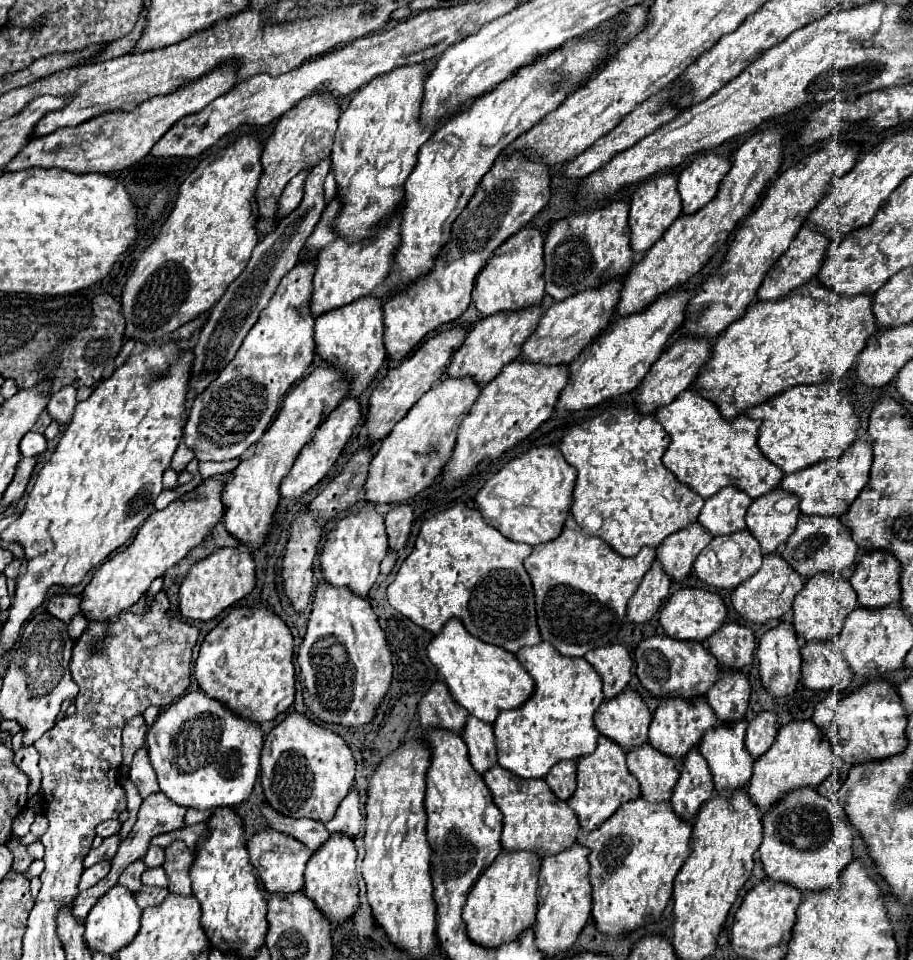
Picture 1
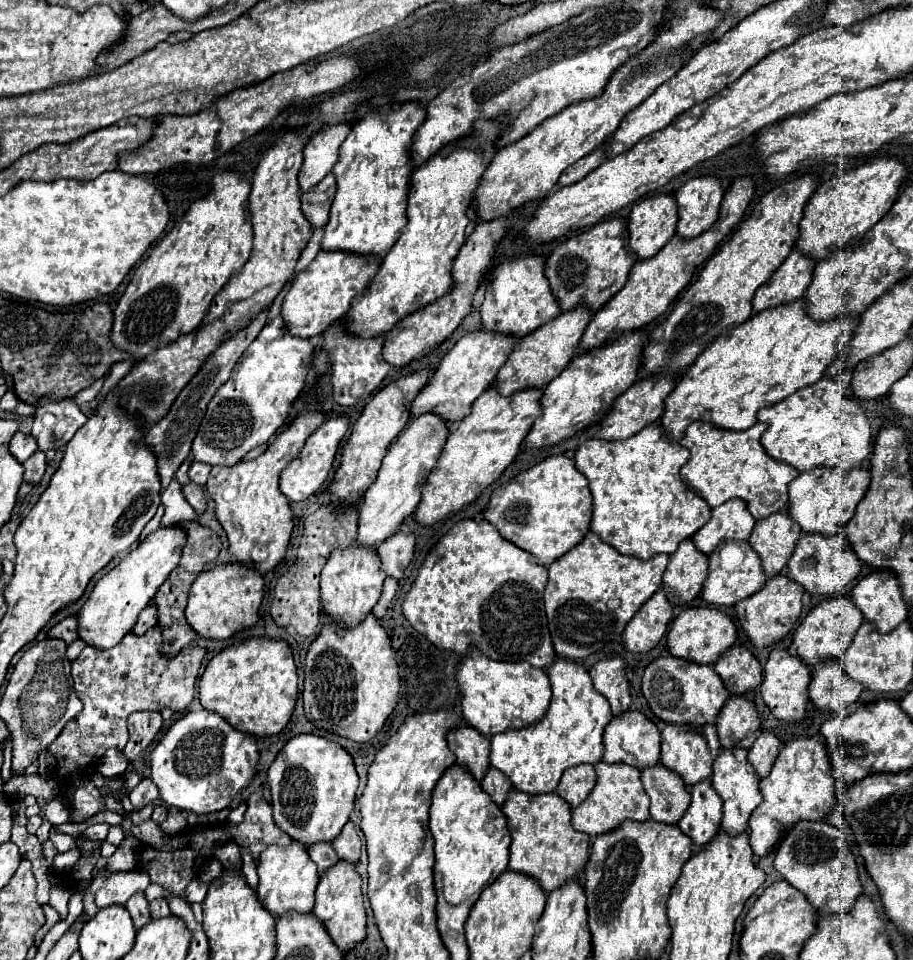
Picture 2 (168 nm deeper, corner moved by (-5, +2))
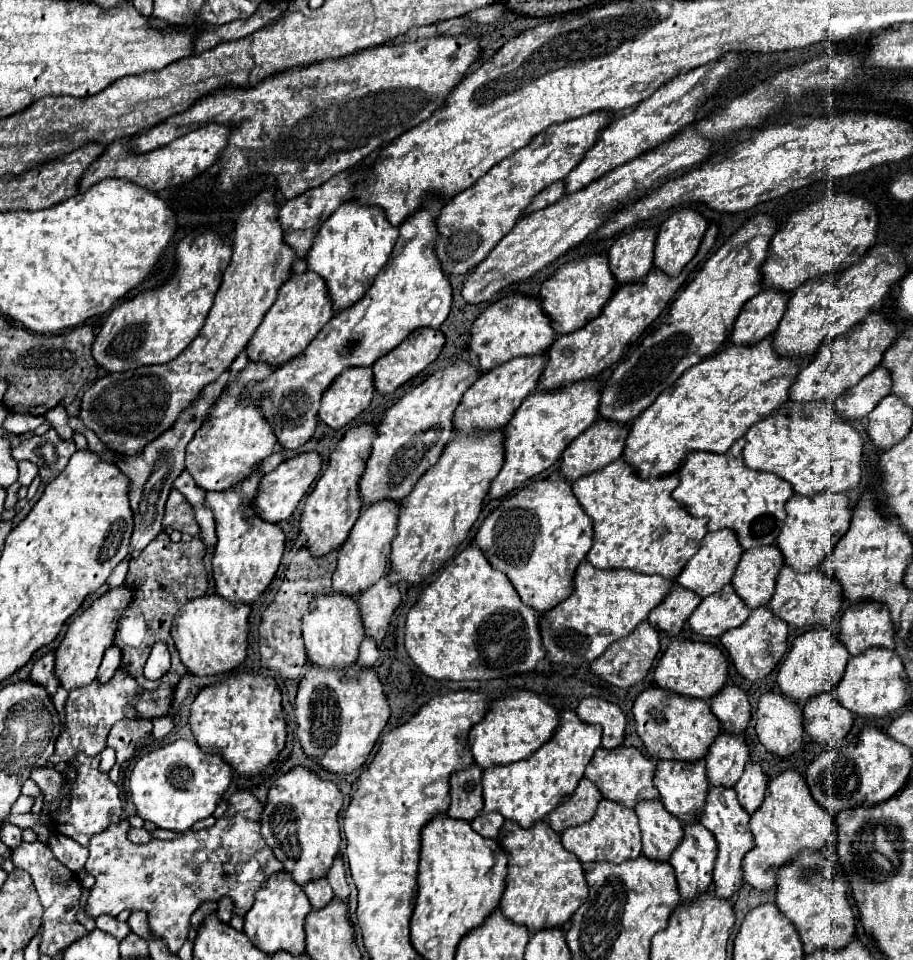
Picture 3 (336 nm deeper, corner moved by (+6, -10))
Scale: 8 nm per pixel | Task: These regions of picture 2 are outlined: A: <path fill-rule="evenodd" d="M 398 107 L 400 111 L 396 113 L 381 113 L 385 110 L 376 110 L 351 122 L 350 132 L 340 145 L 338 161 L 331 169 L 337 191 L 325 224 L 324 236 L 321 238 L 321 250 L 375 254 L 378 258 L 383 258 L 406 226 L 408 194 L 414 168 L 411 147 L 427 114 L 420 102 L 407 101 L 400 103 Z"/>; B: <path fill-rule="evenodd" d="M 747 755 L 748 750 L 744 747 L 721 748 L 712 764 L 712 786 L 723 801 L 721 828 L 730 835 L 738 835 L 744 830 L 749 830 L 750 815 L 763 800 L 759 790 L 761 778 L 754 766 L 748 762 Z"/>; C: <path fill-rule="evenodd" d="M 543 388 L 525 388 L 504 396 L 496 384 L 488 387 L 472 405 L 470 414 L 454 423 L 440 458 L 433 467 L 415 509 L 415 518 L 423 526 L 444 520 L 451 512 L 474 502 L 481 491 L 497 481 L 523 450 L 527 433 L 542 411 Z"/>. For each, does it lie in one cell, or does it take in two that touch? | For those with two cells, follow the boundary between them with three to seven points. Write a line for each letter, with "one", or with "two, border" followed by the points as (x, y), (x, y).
A: one
B: one
C: one

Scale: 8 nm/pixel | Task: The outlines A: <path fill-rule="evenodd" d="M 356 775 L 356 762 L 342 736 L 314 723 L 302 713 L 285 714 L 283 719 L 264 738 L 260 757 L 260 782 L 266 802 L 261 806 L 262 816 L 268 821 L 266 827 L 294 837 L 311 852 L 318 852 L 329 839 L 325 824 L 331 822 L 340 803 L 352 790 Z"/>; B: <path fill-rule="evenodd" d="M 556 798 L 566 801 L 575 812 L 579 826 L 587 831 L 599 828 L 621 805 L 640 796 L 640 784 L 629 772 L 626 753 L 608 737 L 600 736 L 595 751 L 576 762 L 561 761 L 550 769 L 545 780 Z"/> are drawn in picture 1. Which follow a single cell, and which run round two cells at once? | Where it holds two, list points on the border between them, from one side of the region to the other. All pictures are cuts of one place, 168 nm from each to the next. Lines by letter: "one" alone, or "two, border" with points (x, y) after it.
A: two, border (265, 802), (277, 812), (286, 816), (310, 818), (319, 820), (324, 824)
B: two, border (576, 762), (576, 788), (567, 801)

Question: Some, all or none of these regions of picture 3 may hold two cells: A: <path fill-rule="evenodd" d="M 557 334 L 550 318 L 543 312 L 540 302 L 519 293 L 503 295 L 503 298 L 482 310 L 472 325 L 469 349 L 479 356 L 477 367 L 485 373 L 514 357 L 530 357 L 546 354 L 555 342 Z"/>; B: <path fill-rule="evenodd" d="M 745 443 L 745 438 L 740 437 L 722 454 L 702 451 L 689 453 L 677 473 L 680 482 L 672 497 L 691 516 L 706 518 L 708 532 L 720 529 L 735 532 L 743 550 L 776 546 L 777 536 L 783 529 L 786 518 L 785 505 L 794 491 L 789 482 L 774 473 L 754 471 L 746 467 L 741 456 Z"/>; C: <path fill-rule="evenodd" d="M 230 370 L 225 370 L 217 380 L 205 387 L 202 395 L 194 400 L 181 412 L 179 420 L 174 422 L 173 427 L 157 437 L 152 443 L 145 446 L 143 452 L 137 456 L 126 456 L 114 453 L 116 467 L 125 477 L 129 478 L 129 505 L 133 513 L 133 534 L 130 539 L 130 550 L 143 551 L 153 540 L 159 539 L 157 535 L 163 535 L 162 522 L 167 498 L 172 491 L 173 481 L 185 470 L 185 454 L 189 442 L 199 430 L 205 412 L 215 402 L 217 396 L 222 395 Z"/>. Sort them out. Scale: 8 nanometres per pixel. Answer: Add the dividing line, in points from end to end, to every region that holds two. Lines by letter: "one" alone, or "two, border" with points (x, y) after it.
A: one
B: one
C: one

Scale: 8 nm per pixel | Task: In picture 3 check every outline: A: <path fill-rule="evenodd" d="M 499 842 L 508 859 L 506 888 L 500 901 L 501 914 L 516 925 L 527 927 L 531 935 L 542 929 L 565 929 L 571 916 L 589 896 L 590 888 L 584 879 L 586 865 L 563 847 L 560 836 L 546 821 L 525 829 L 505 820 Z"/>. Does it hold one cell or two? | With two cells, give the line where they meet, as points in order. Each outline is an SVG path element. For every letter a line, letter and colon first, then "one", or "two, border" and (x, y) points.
A: one

